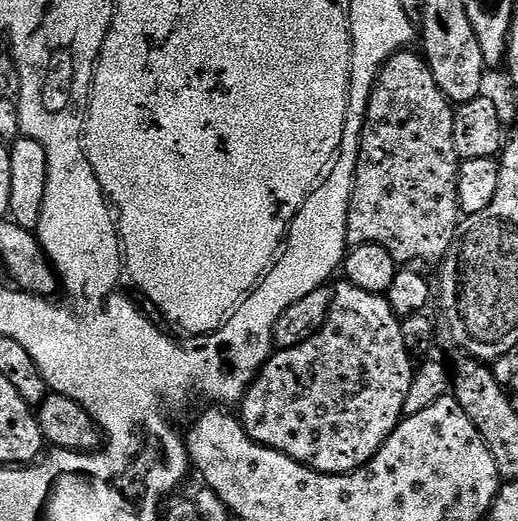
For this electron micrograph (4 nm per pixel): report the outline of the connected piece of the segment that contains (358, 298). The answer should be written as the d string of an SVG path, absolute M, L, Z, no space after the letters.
M346 280L340 281L340 283L339 287L334 287L331 295L331 311L327 313L327 319L323 327L309 340L305 340L293 348L288 350L276 349L271 357L267 359L262 370L255 375L255 381L252 382L241 403L243 428L254 442L279 450L285 456L289 456L303 466L322 474L353 474L356 470L363 469L367 463L377 456L377 452L383 447L385 440L389 440L391 433L399 427L399 423L405 417L403 413L405 396L409 396L409 384L413 384L413 376L415 375L413 357L406 350L404 337L402 336L401 318L390 307L387 297L382 294L365 292L365 288L357 288L353 283Z

